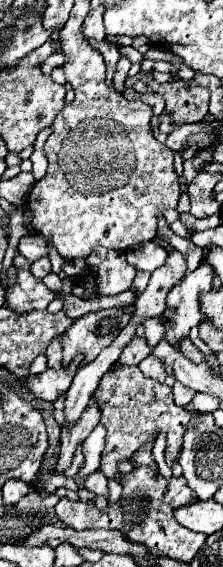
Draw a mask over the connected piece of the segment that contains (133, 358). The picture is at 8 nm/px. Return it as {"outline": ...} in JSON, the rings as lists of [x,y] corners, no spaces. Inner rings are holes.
{"outline":[[[134,336],[134,340],[124,348],[124,352],[122,352],[122,356],[118,358],[116,366],[136,366],[136,364],[140,364],[148,354],[150,354],[150,348],[148,348],[146,340],[140,338],[140,336]]]}

